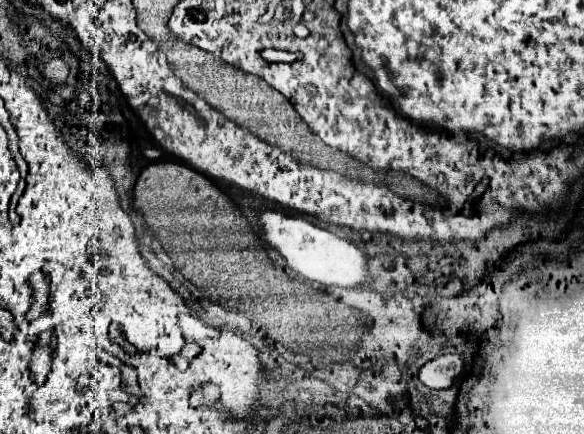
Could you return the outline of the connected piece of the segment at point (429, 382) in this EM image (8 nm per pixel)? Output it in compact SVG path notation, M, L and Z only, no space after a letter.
M442 355L434 361L424 363L418 369L418 379L432 389L446 389L456 383L456 379L464 373L464 363L460 355Z

